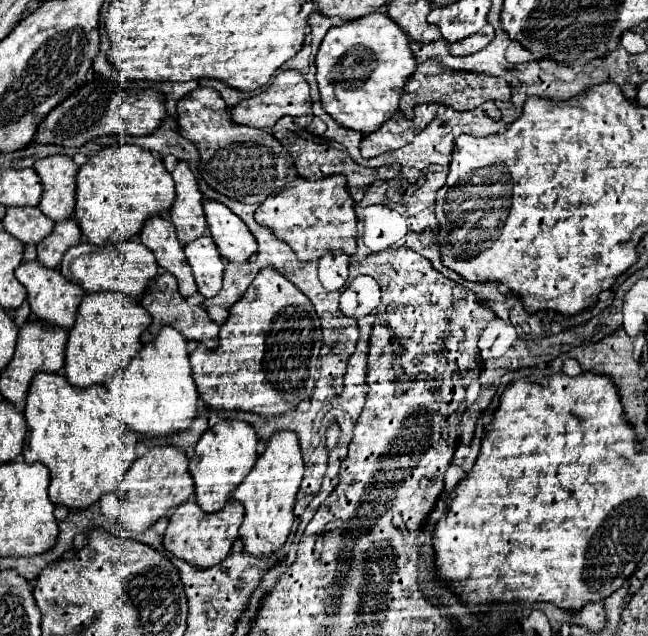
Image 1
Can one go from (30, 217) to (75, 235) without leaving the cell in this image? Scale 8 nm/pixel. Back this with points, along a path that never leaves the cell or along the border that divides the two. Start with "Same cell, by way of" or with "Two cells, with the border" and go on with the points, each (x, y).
Two cells, with the border (36, 245), (39, 242), (41, 242), (42, 239), (45, 239), (47, 236), (49, 236), (49, 234), (53, 233), (55, 223)

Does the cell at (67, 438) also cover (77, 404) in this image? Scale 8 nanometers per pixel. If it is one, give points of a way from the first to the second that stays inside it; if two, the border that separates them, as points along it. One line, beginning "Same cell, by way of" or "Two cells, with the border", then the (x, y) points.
Same cell, by way of (76, 440), (78, 418), (72, 411)

